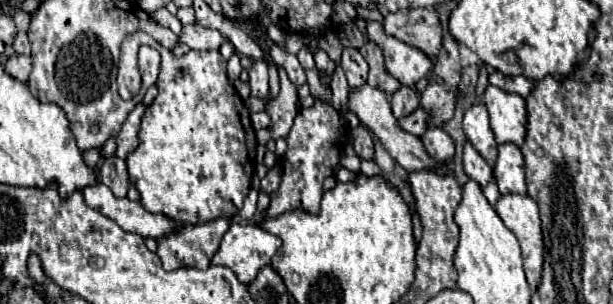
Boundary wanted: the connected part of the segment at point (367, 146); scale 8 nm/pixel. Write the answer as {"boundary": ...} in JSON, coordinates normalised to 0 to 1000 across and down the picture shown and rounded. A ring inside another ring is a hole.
{"boundary":[[[592,408],[576,428],[576,487],[591,526],[610,523],[608,461]]]}

